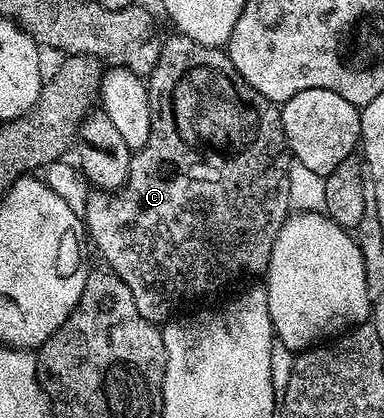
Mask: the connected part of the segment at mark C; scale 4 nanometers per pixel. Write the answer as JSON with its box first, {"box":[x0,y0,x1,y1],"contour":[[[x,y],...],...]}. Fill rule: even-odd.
{"box":[83,34,291,322],"contour":[[[173,34],[169,41],[165,40],[162,43],[158,64],[147,77],[147,83],[149,86],[149,99],[153,108],[161,108],[161,113],[155,117],[156,123],[158,125],[174,124],[175,127],[182,128],[185,132],[197,132],[197,145],[194,146],[193,153],[190,156],[185,152],[181,152],[181,148],[177,144],[156,144],[156,142],[150,142],[144,148],[134,151],[129,161],[129,177],[125,179],[124,186],[116,194],[110,194],[104,190],[90,191],[89,197],[85,200],[83,216],[87,221],[88,239],[89,236],[93,239],[94,246],[101,251],[102,258],[109,263],[106,265],[125,283],[127,290],[131,290],[139,314],[143,314],[143,318],[154,322],[165,322],[176,313],[173,311],[180,304],[185,304],[188,300],[195,299],[196,296],[209,296],[212,292],[227,287],[228,284],[237,284],[240,280],[251,279],[252,276],[261,278],[268,272],[269,263],[271,262],[271,250],[275,246],[275,238],[291,215],[289,206],[289,162],[291,153],[289,143],[285,141],[285,131],[282,130],[280,123],[274,122],[274,113],[273,116],[269,112],[263,113],[261,116],[262,124],[247,129],[245,136],[241,136],[240,130],[233,125],[237,120],[237,112],[233,109],[233,87],[239,84],[239,77],[228,51],[221,48],[208,48],[186,36]]]}

